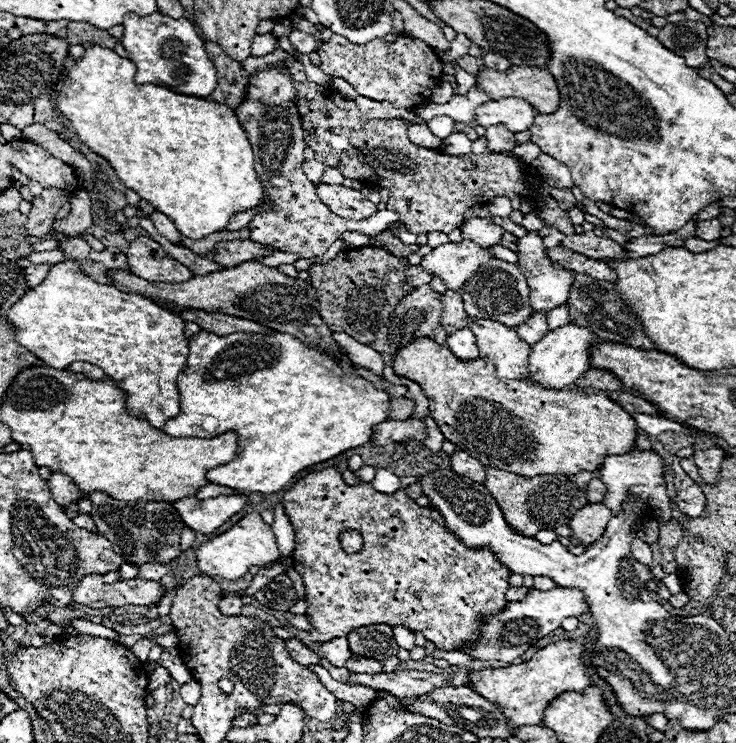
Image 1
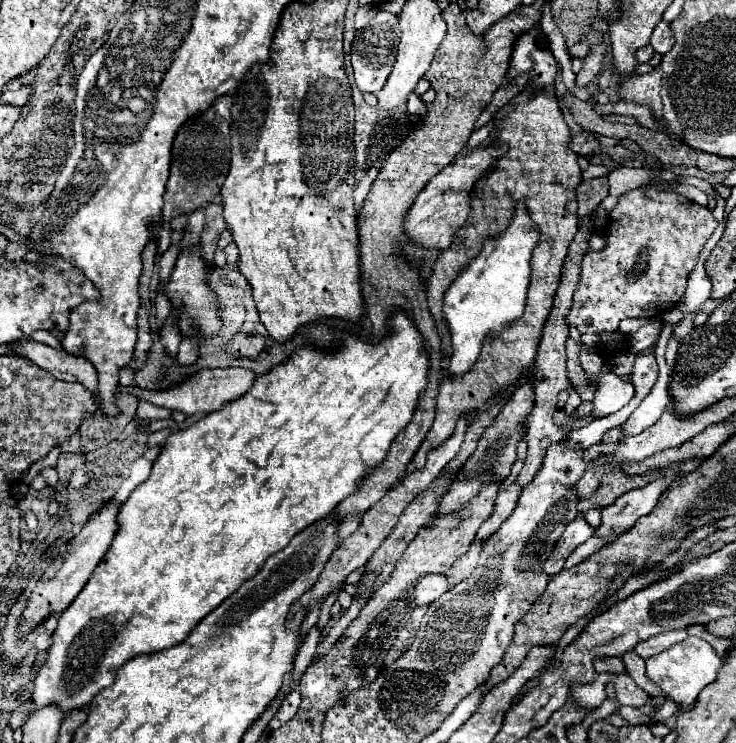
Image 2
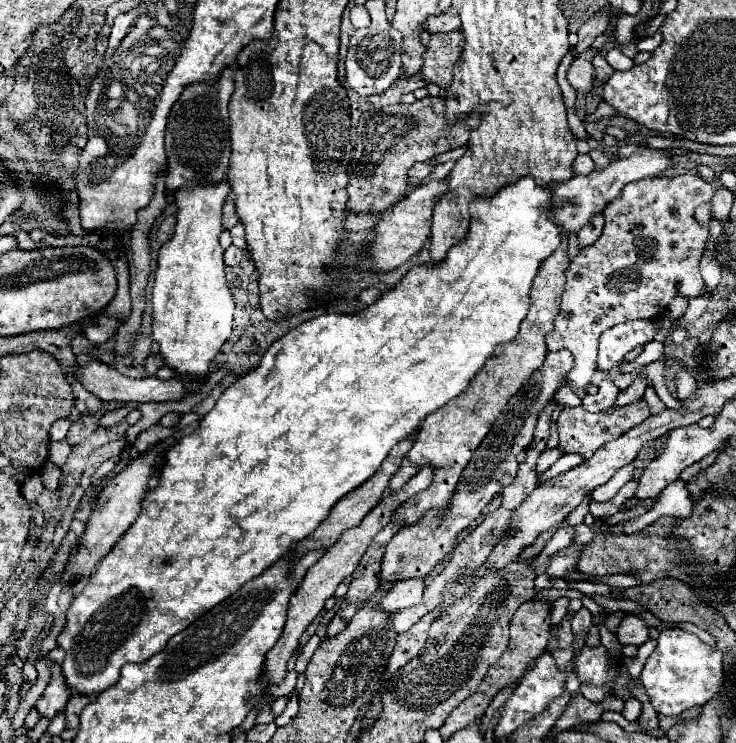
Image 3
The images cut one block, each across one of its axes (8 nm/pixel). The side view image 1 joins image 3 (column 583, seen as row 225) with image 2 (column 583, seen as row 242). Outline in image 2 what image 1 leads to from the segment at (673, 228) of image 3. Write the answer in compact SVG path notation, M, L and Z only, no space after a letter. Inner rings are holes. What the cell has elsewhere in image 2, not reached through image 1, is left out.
M640 186L622 194L610 216L606 248L600 252L590 250L582 260L580 284L576 288L572 310L566 322L574 324L580 334L596 334L602 330L616 330L620 320L624 318L650 318L648 314L656 314L676 306L682 300L688 276L696 266L698 254L702 252L716 226L718 222L708 208L702 208L676 192L660 192L654 186Z

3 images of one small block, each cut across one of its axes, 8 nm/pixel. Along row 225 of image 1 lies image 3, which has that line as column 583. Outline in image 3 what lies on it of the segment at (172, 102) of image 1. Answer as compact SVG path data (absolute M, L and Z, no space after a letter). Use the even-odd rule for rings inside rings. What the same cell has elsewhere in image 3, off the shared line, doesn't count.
M640 144L636 152L628 158L618 158L616 162L610 162L604 170L594 170L586 176L576 174L568 182L560 184L546 184L538 186L532 176L524 176L514 184L502 186L494 196L476 196L470 200L470 226L466 236L454 244L446 258L438 264L418 264L412 270L408 270L394 288L386 290L374 304L368 308L354 312L354 314L322 314L314 320L302 322L298 328L290 330L286 336L278 338L262 356L260 364L242 374L232 386L228 386L222 396L218 398L218 404L200 420L200 426L194 434L180 438L166 454L166 462L160 472L158 488L150 490L148 496L142 500L142 512L138 520L128 528L128 532L116 542L116 546L102 558L96 572L90 576L88 586L74 598L74 602L68 608L68 622L66 630L58 636L58 646L66 650L66 658L62 662L64 678L70 690L76 692L90 692L90 696L100 694L102 690L114 686L120 678L122 664L128 662L144 662L156 652L160 652L166 642L186 626L190 626L198 616L220 604L222 600L230 598L234 592L238 592L248 580L260 576L264 570L268 570L278 560L286 558L292 546L304 538L308 538L318 524L328 516L328 510L350 490L364 484L384 462L388 452L402 440L406 440L412 432L420 430L420 424L426 416L434 414L442 406L446 406L452 398L456 398L460 392L466 390L468 382L482 370L488 358L494 356L494 350L506 342L512 342L518 334L518 328L528 312L528 298L530 298L530 284L536 278L542 262L554 254L554 250L562 244L562 232L566 236L578 234L594 216L604 214L604 208L616 200L622 194L622 188L628 182L636 182L642 178L658 178L664 176L666 170L674 166L674 156L666 154L664 150L650 148L646 144Z

